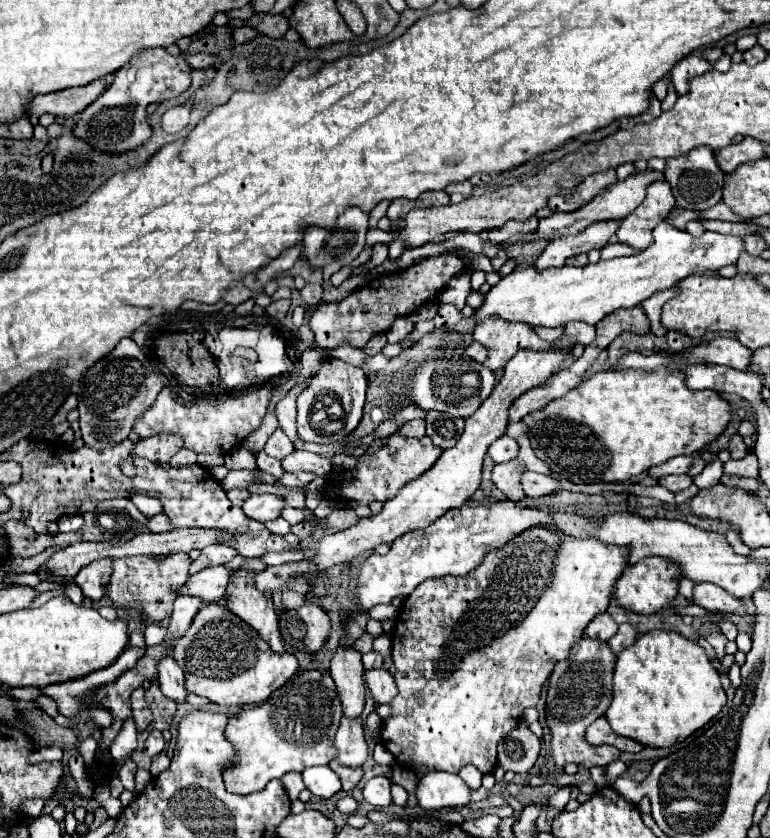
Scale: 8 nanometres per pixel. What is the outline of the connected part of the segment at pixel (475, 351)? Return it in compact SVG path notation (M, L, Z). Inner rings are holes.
M472 342L472 344L464 350L464 354L466 354L468 358L476 360L476 362L484 362L484 360L488 358L488 350L486 350L480 342Z

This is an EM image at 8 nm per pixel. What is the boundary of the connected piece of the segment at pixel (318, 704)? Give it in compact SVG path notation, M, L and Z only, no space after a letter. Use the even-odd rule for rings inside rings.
M306 670L292 676L270 700L256 708L242 710L228 720L226 738L234 746L236 758L222 770L226 790L246 796L264 790L270 780L282 778L288 772L302 772L308 766L328 764L336 756L332 738L340 726L340 718L340 696L328 672Z

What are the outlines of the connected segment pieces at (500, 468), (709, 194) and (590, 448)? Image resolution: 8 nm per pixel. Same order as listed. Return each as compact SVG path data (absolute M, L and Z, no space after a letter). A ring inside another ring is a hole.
M510 460L506 464L496 464L492 470L492 482L496 484L496 488L500 488L508 496L508 500L520 502L526 496L520 486L520 478L524 472L526 472L526 468L518 460Z
M700 146L690 150L680 158L668 158L664 178L670 182L672 192L676 196L676 204L686 210L708 210L722 200L722 186L724 186L724 172L718 168L714 150L708 146Z
M612 370L612 372L598 372L594 376L590 376L586 382L582 382L578 388L570 390L566 396L552 400L548 406L544 406L542 410L534 410L532 414L528 414L524 418L524 422L528 424L528 438L532 442L532 448L536 452L536 456L550 468L552 474L566 478L574 484L598 484L598 482L622 482L622 480L630 480L642 472L648 472L652 466L658 466L674 456L690 456L694 452L700 452L704 446L708 446L710 442L714 442L728 426L732 418L732 408L730 404L716 394L714 390L690 390L684 382L684 374L680 374L680 370L652 370L652 374L648 374L648 370Z

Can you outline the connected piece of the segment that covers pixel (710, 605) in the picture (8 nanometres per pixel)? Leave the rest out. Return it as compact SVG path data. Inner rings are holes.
M696 584L694 588L694 604L722 614L736 614L742 612L742 604L738 598L732 598L726 590L716 584Z

